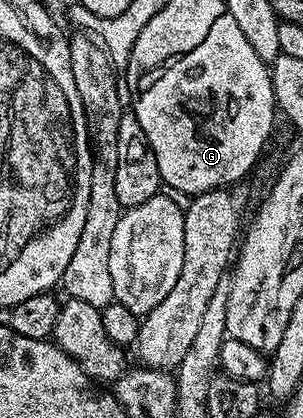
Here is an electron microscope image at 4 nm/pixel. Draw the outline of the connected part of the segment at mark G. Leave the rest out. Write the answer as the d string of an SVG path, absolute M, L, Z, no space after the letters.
M235 17L223 18L215 24L214 32L209 39L185 59L185 63L177 63L149 95L137 95L137 104L131 107L139 125L143 125L143 133L147 133L147 141L151 149L163 149L163 121L166 114L183 117L182 123L175 123L176 131L172 145L169 146L169 167L161 170L161 182L166 188L174 187L189 197L196 197L217 188L228 188L242 182L244 175L257 163L269 134L273 131L273 115L275 116L275 100L273 97L273 76L270 68L251 49L251 41L243 37L243 29L235 22Z

